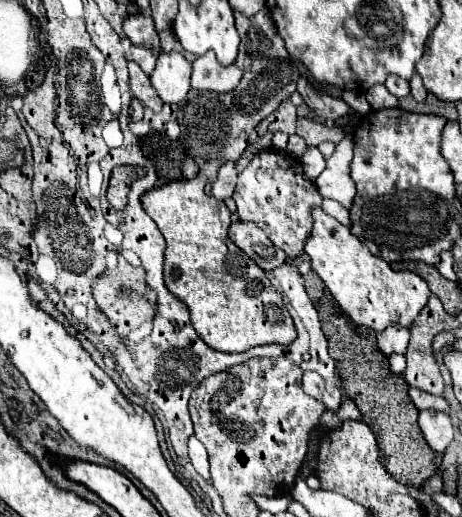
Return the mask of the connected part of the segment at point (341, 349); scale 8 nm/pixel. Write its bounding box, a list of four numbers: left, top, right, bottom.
[304,273,442,487]

